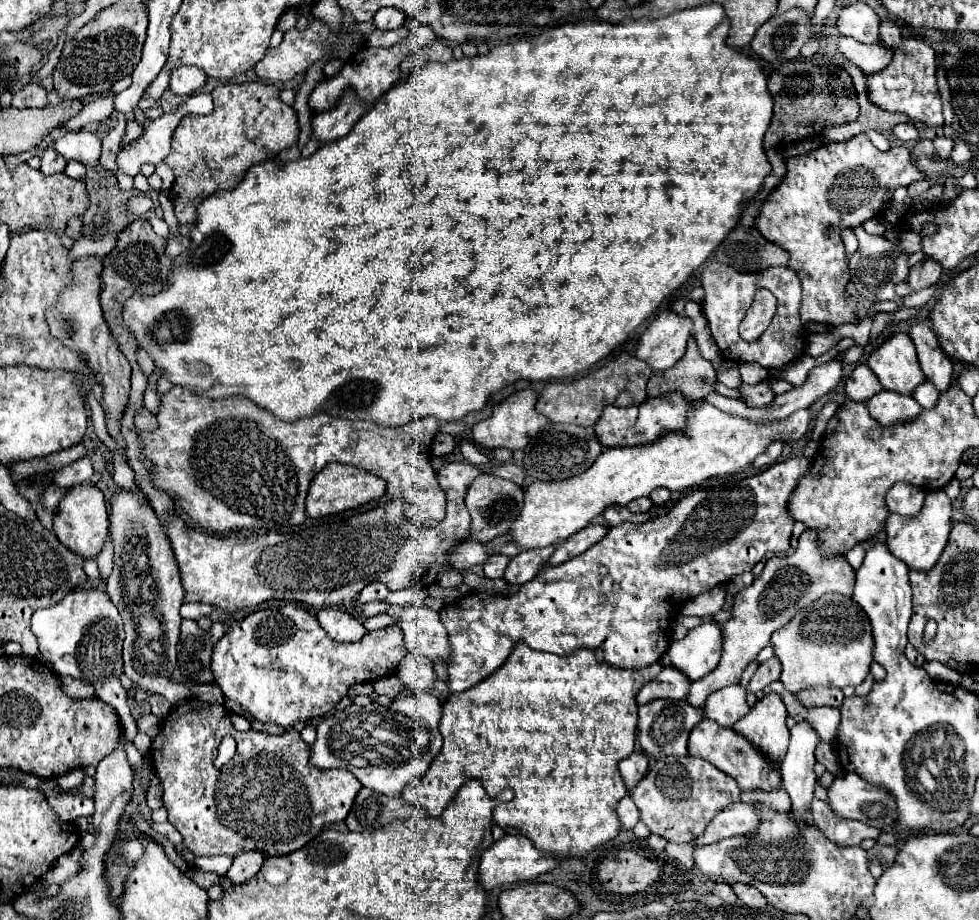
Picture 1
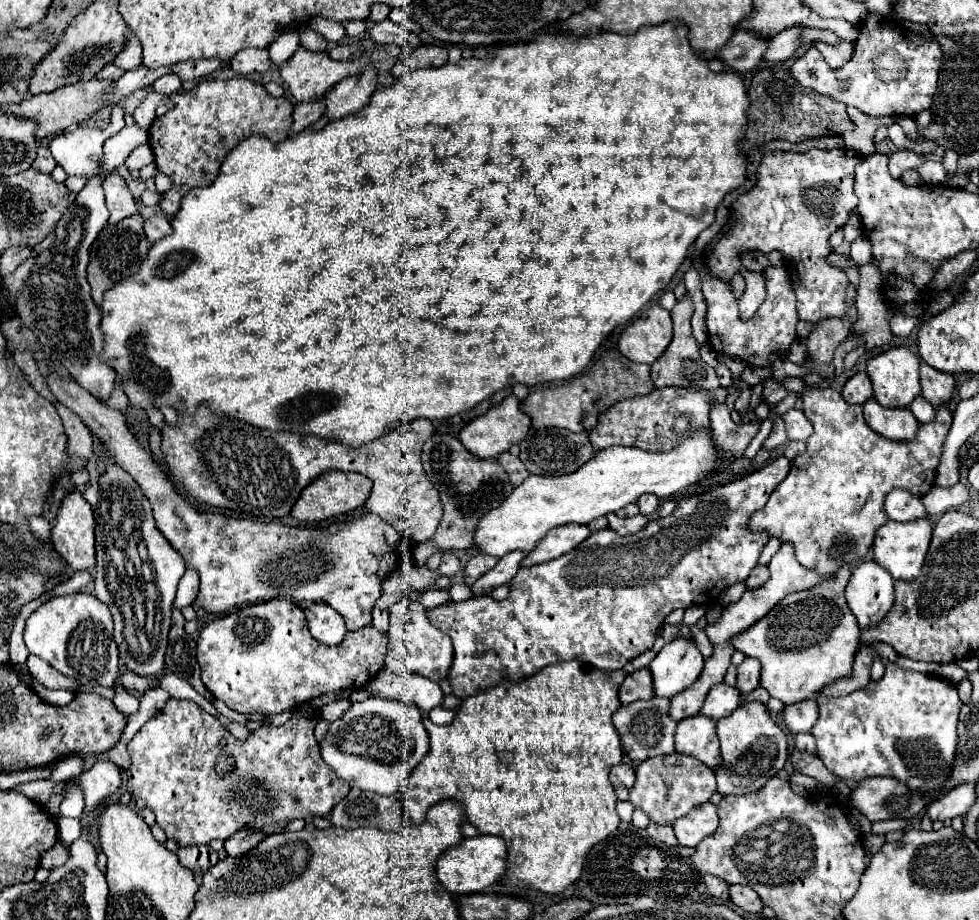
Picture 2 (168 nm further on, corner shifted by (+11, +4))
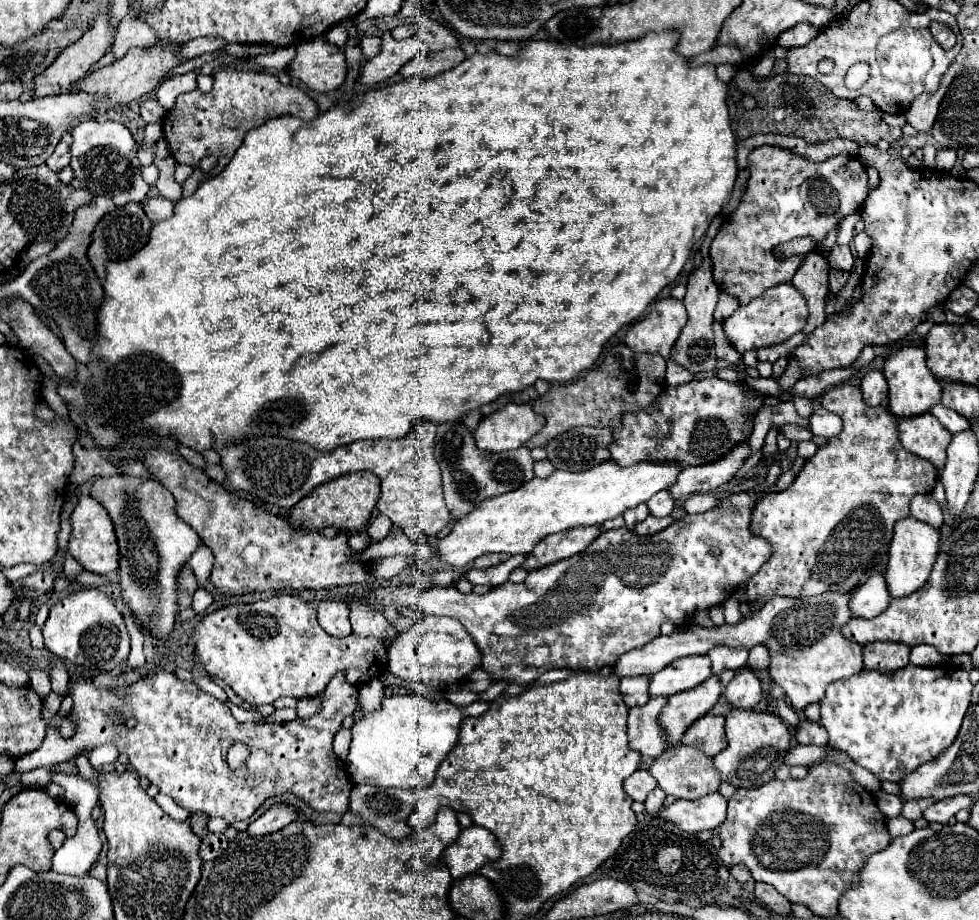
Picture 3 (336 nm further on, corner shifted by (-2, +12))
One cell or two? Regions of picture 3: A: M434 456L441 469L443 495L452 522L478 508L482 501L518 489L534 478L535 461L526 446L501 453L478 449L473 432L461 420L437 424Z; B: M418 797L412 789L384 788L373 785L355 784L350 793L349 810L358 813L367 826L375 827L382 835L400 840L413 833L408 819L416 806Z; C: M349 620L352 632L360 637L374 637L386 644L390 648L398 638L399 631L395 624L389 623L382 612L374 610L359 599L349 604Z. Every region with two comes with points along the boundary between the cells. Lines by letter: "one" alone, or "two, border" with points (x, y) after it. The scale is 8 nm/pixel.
A: one
B: one
C: one

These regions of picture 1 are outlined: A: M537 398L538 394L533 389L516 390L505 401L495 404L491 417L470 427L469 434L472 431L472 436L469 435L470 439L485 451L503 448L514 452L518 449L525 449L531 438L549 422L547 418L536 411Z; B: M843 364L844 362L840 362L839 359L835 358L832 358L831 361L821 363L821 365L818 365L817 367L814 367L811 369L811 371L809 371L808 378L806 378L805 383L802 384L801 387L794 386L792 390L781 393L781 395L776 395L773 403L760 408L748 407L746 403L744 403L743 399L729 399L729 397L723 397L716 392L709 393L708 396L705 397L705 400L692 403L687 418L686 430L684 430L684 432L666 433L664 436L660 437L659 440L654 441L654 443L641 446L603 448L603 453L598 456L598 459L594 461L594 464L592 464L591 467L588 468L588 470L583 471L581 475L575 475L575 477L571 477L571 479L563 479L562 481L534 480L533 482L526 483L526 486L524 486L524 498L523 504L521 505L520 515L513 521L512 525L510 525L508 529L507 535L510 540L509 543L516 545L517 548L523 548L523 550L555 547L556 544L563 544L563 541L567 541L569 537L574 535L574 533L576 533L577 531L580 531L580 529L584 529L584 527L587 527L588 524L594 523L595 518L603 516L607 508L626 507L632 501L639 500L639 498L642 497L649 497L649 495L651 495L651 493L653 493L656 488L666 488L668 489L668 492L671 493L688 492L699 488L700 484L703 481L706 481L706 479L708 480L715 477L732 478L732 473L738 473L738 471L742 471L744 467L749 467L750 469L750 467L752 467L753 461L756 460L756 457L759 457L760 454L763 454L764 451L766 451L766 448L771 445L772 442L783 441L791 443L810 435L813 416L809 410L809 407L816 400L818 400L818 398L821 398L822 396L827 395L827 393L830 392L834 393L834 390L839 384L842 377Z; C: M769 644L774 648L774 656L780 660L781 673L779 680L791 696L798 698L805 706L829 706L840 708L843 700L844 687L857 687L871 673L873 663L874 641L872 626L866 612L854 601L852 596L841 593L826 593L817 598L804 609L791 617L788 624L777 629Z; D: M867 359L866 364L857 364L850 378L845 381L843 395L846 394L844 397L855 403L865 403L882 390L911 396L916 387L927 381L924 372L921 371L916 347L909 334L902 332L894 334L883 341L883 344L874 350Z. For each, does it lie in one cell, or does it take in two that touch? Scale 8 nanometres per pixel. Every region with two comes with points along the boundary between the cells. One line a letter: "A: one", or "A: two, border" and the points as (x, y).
A: one
B: two, border (705, 400), (722, 411), (759, 424), (783, 420), (795, 410), (808, 408)
C: two, border (841, 689), (839, 687), (817, 685), (806, 688), (795, 696)
D: two, border (866, 363), (866, 366), (877, 378), (883, 389)

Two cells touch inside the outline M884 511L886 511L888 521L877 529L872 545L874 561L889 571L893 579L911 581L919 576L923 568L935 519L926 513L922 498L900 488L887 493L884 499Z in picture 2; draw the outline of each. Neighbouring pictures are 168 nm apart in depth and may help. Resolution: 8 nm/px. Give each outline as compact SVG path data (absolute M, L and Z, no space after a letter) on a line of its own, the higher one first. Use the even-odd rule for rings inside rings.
M900 488L887 493L884 499L884 511L888 520L898 523L913 522L918 518L928 516L922 498Z
M930 516L918 518L913 522L898 523L888 520L885 525L877 529L872 550L874 561L884 567L893 576L893 579L911 581L919 576L923 562L927 556L932 539L935 519Z

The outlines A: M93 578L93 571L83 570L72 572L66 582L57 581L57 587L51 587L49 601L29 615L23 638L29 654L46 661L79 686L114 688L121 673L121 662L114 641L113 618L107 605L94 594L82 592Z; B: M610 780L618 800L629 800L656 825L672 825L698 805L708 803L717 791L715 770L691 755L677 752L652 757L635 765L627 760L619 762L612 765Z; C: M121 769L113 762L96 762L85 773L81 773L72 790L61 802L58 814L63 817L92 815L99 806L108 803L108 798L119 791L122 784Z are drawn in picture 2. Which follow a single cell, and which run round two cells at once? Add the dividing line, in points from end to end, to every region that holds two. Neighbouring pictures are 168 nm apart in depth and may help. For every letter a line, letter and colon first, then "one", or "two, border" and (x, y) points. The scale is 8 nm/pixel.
A: two, border (81, 592), (76, 591), (51, 597)
B: two, border (635, 765), (633, 768), (634, 782), (628, 790), (628, 799)
C: two, border (75, 783), (80, 786), (84, 800), (83, 813)

